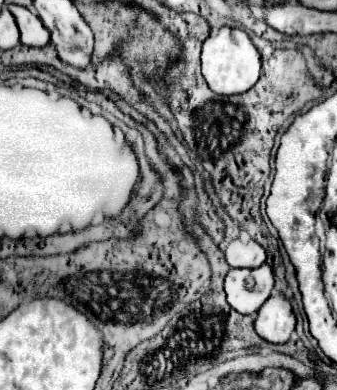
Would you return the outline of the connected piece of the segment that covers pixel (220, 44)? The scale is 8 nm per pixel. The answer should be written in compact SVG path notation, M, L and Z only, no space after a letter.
M214 29L202 43L202 75L208 87L218 95L246 93L260 77L260 53L242 29Z

